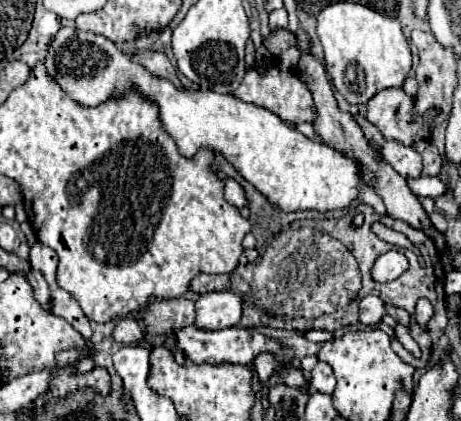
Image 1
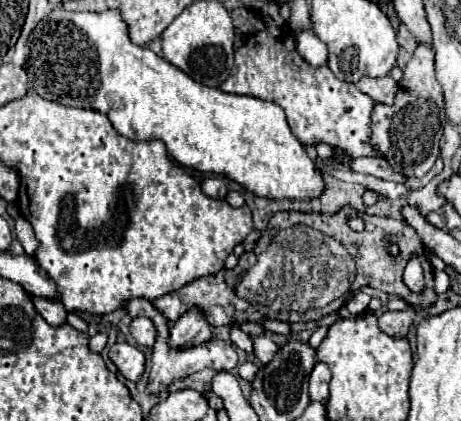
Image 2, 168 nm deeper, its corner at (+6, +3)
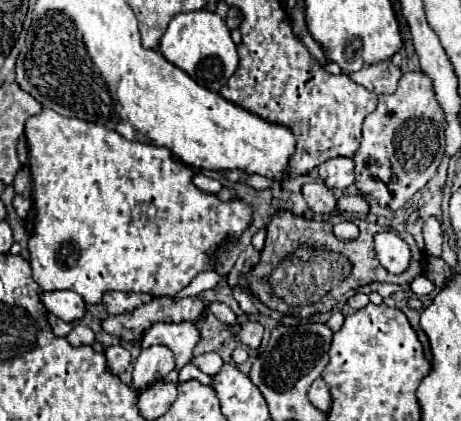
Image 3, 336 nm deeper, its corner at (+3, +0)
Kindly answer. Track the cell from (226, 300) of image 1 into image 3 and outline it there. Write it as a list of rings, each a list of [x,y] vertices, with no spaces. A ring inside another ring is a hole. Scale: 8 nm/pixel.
[[[153,345],[141,351],[135,369],[133,369],[133,385],[143,389],[161,377],[165,377],[171,369],[175,369],[175,355],[165,345]]]

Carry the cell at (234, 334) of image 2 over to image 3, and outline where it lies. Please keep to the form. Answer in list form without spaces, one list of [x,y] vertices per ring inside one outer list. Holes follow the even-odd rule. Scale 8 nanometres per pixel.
[[[215,301],[215,303],[209,305],[209,311],[211,311],[221,323],[225,323],[227,327],[235,327],[235,325],[237,325],[237,317],[235,317],[235,313],[233,313],[225,303]]]

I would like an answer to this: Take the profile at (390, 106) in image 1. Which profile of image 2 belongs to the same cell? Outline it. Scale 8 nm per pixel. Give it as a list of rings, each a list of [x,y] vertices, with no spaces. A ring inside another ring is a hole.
[[[390,74],[388,76],[382,76],[382,78],[364,76],[364,80],[358,80],[356,86],[364,94],[368,94],[374,102],[382,102],[382,104],[392,104],[394,102],[396,82],[394,82],[394,78]]]

